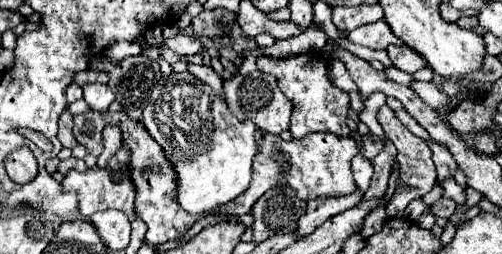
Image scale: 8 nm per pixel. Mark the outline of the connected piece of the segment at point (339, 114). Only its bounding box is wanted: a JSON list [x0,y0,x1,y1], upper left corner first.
[257,51,351,139]

